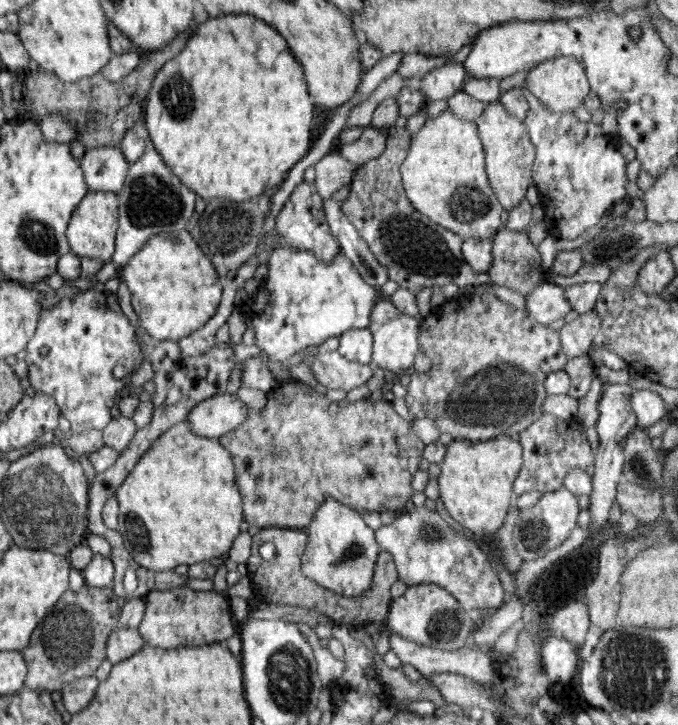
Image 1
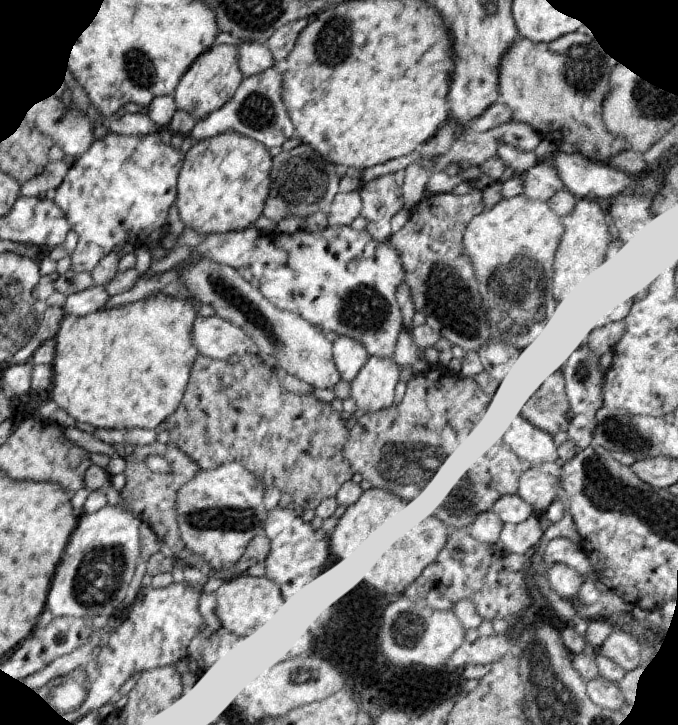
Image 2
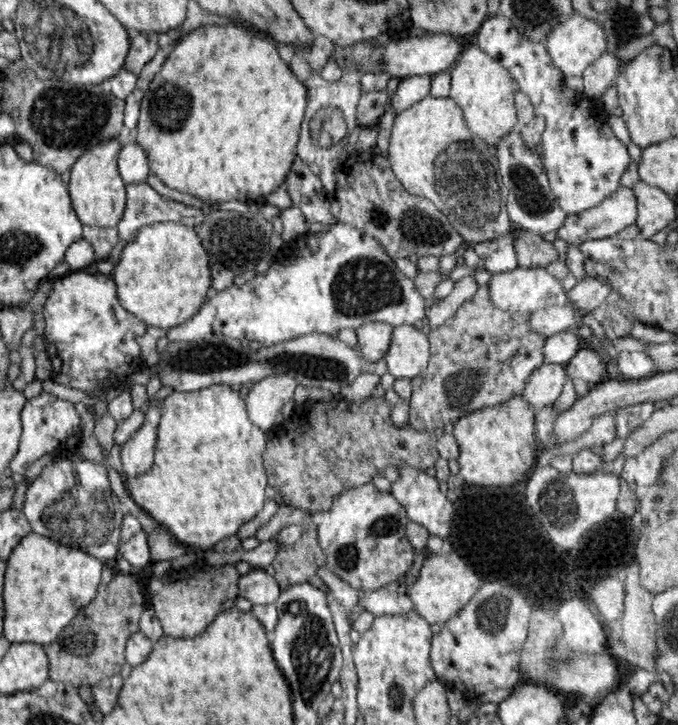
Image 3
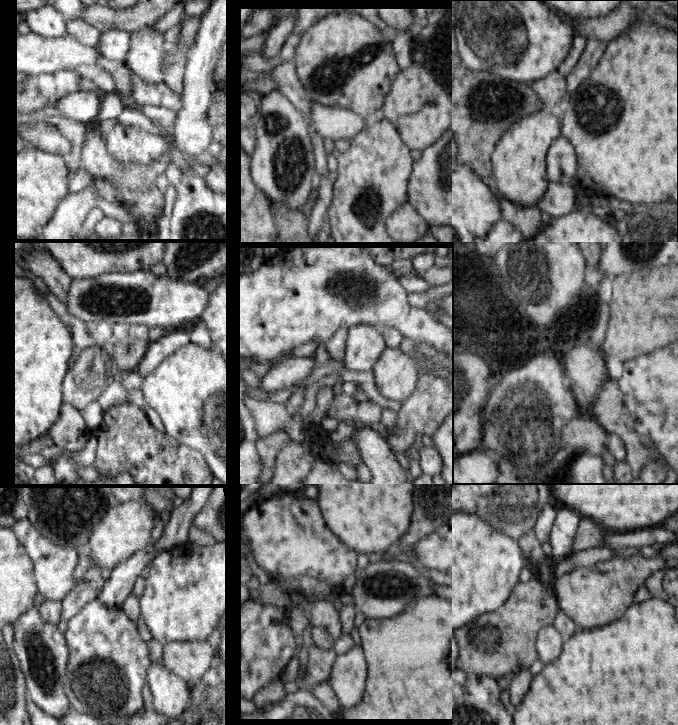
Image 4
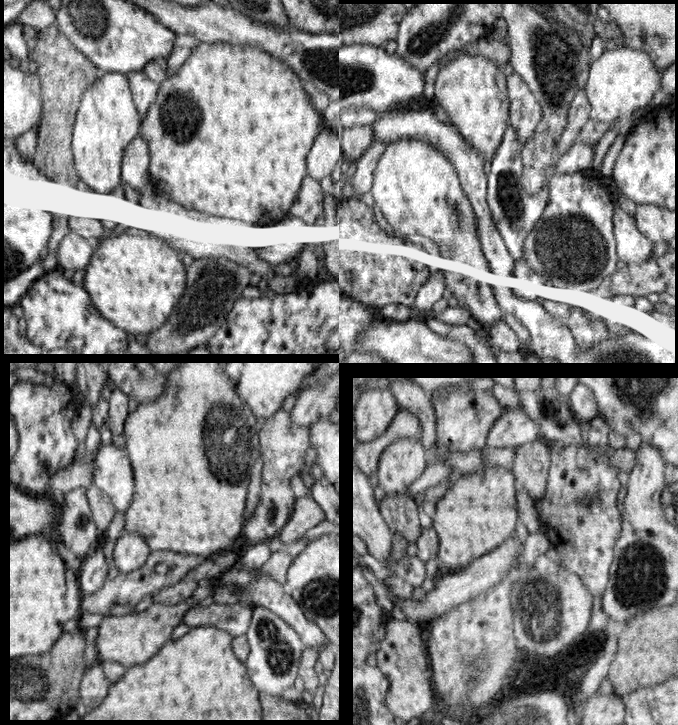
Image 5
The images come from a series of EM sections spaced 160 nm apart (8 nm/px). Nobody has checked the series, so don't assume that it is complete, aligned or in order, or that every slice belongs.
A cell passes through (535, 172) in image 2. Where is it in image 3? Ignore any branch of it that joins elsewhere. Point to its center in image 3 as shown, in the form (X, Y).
(412, 89)

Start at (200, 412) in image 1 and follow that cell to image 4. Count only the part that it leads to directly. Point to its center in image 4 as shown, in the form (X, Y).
(293, 372)

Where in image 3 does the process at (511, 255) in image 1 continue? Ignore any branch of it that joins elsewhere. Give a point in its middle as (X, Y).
(532, 252)

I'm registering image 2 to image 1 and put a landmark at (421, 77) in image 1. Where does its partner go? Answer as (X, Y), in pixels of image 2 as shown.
(552, 157)

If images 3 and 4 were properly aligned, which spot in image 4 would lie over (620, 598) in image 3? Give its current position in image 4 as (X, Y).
(587, 358)

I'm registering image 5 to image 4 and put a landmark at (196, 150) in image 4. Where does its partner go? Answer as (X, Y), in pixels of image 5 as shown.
(650, 481)

